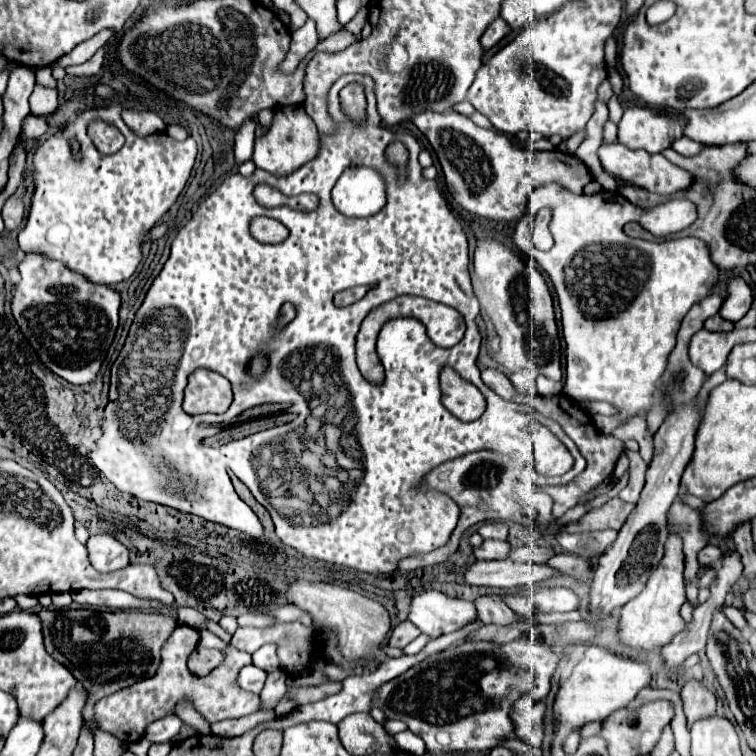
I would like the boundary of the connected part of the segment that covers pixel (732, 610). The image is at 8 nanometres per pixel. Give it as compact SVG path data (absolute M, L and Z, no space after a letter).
M726 607L724 609L724 615L738 627L738 629L744 629L746 627L746 619L744 619L744 613L736 607Z

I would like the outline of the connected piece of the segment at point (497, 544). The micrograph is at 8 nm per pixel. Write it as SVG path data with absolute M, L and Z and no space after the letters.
M486 539L482 543L482 547L474 549L474 555L476 555L476 559L506 559L510 555L510 543Z

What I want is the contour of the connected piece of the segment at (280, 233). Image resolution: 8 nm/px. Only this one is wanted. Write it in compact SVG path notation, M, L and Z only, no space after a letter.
M254 217L250 221L250 233L260 243L282 243L288 237L288 229L270 217Z

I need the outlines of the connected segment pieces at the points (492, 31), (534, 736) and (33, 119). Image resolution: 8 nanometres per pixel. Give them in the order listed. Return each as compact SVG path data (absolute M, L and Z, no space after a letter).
M496 17L490 25L488 25L488 29L484 31L484 35L482 35L482 47L484 49L492 49L506 33L510 31L510 27L508 27L508 23L502 19L502 17Z
M522 695L518 703L514 703L510 711L510 719L514 723L514 735L534 749L540 749L542 745L542 711L546 711L544 701L534 701L532 695Z
M26 115L26 119L22 121L22 135L28 137L28 139L38 139L46 131L48 131L48 123L46 123L44 117Z

